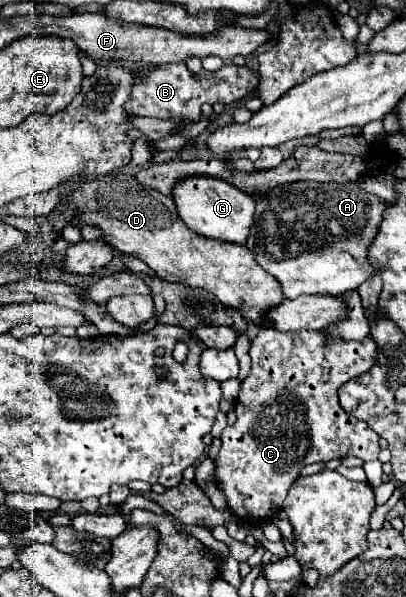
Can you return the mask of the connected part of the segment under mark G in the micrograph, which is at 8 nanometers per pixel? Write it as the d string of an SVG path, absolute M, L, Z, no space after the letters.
M190 175L180 179L172 187L172 199L176 203L178 217L192 231L200 233L202 237L244 245L248 237L248 227L252 225L252 213L254 213L254 199L248 193L236 189L234 185L218 177Z

